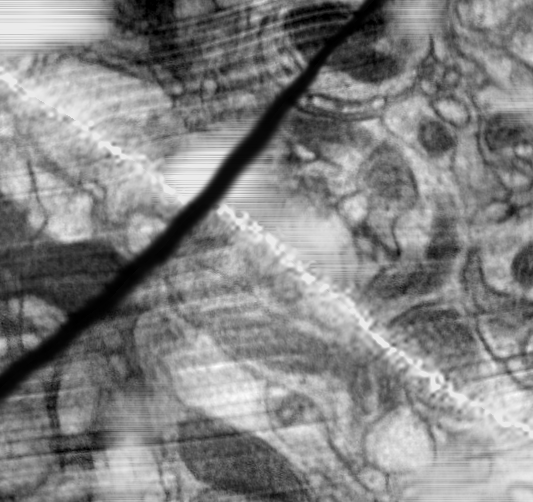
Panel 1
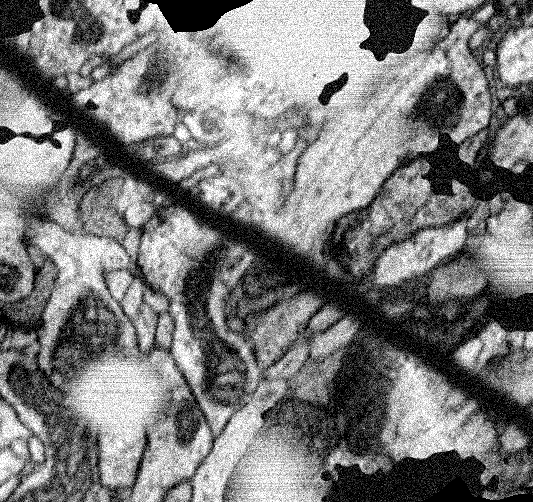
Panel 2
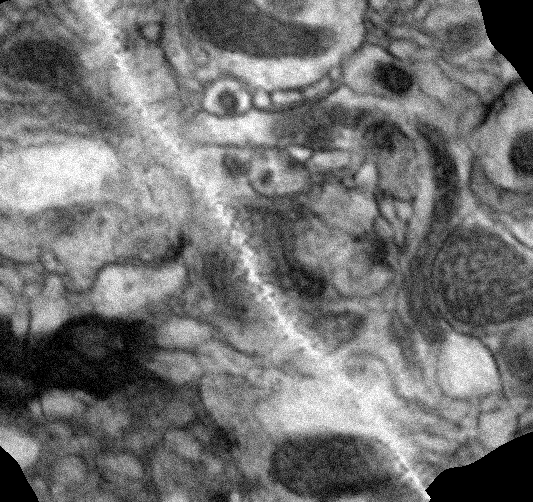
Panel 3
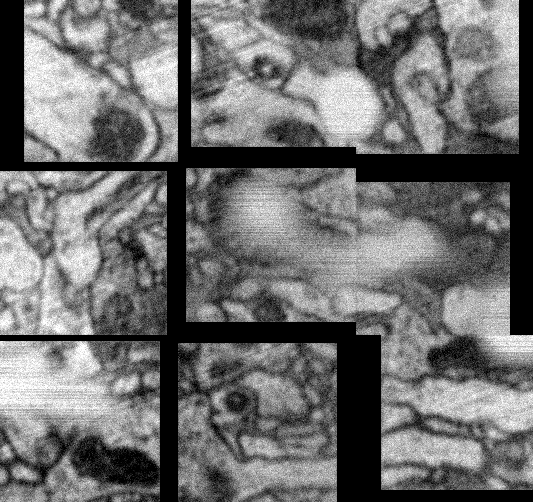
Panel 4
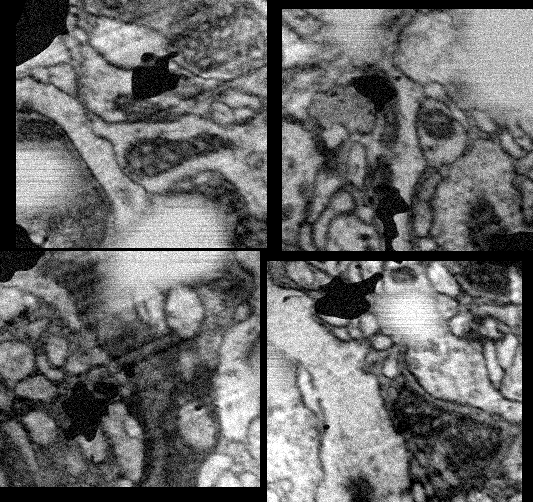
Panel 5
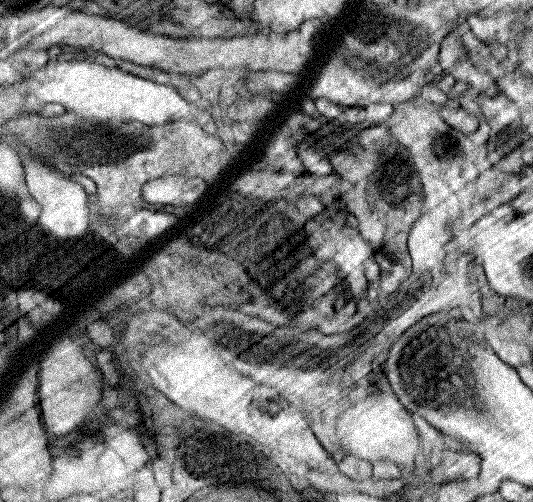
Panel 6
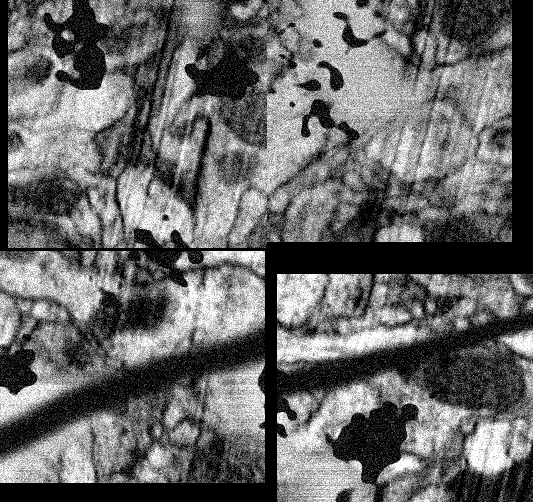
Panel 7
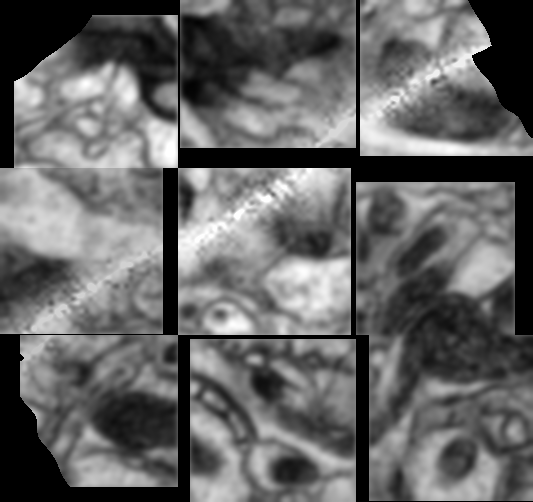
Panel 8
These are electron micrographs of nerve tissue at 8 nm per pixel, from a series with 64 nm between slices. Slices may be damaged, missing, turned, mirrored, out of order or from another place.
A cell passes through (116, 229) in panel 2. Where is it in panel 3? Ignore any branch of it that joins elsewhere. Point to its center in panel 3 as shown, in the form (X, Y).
(392, 151)

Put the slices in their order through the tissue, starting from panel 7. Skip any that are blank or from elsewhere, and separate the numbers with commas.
7, 4, 6, 1, 3, 8, 5, 2

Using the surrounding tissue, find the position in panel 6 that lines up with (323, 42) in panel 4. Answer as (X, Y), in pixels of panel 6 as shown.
(208, 432)

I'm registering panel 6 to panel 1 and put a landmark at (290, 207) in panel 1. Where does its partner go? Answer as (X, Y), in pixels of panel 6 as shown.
(313, 228)

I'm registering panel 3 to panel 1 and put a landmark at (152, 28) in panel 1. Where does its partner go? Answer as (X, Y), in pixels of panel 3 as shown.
(64, 95)

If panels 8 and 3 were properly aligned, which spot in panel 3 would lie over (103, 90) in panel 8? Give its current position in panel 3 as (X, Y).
(26, 311)

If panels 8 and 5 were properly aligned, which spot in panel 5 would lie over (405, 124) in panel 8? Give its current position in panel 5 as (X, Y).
(96, 199)

